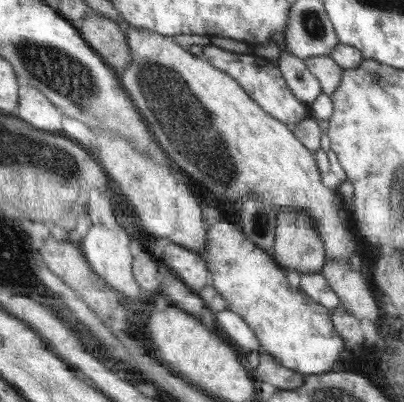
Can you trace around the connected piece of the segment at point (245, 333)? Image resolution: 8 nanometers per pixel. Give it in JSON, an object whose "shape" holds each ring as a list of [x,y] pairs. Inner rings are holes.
{"shape":[[[229,308],[215,312],[216,324],[221,332],[225,334],[236,346],[244,348],[249,353],[252,350],[262,351],[259,338],[249,327],[249,324]]]}

